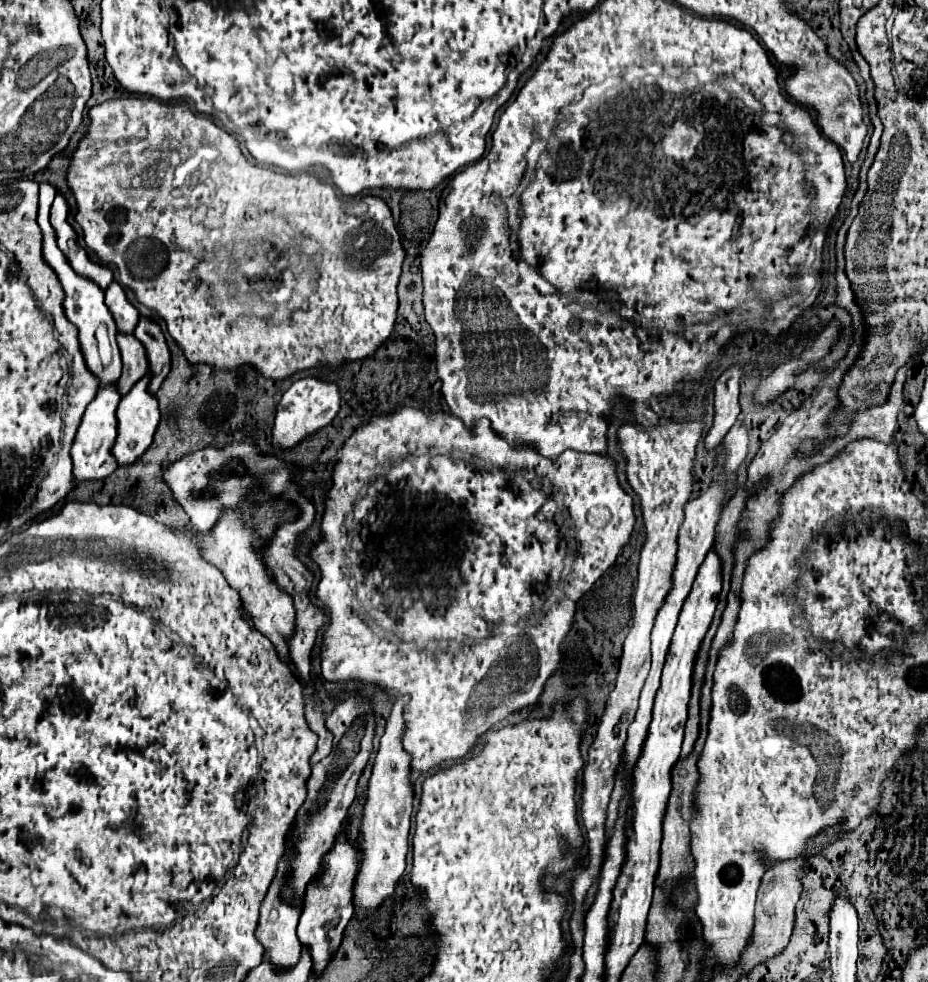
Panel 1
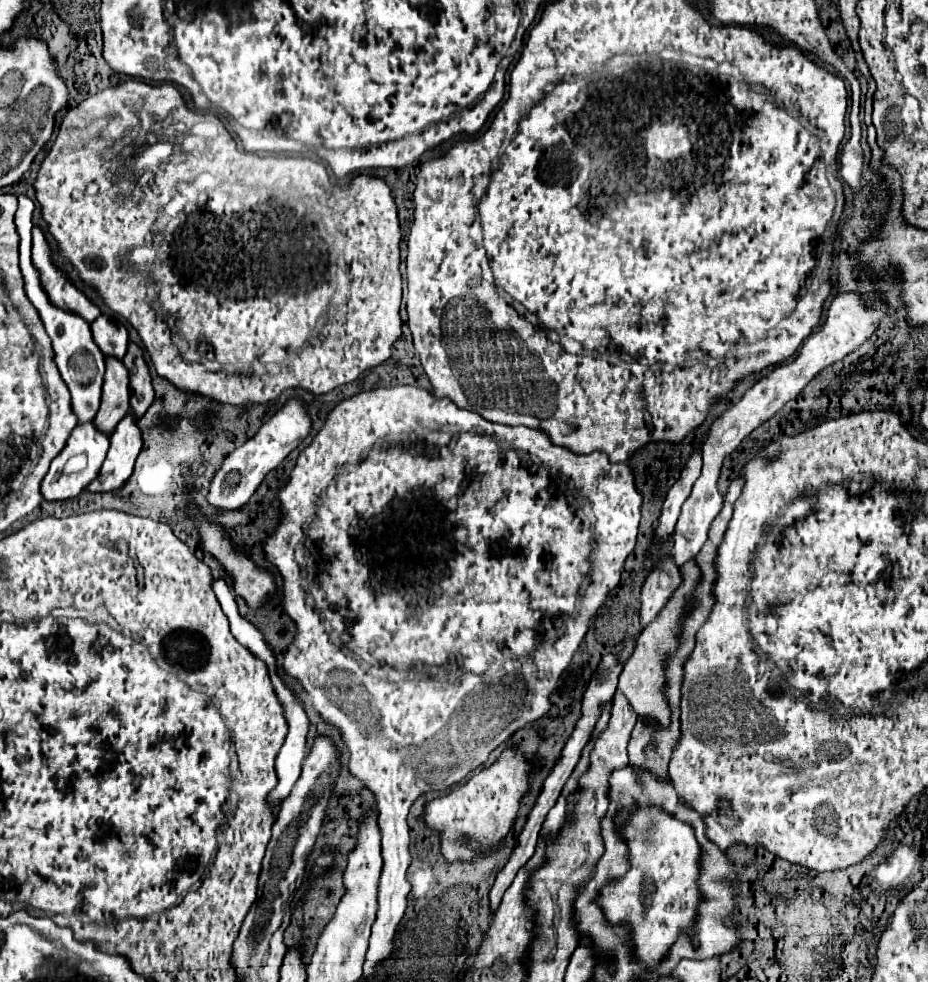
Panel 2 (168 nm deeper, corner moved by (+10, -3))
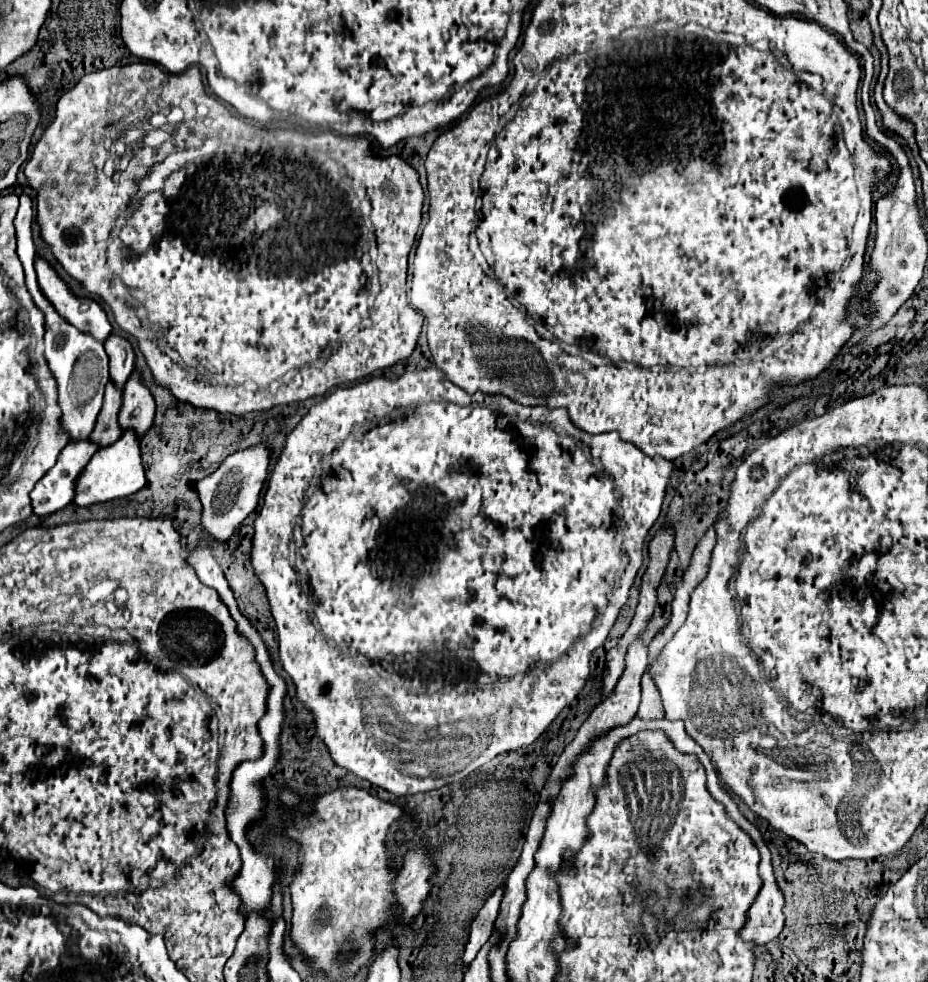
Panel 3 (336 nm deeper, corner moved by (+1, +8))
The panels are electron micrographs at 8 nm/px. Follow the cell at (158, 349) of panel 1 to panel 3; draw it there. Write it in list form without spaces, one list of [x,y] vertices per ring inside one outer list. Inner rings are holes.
[[[135,371],[123,391],[123,407],[119,411],[121,431],[135,431],[137,437],[143,437],[153,423],[155,401],[145,383],[141,383],[139,373]]]

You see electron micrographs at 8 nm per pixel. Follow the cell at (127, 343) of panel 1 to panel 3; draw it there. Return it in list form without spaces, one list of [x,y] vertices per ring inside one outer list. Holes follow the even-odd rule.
[[[107,383],[103,407],[101,407],[99,419],[95,423],[95,431],[91,433],[93,443],[99,443],[99,447],[109,447],[123,433],[123,431],[119,431],[119,425],[117,425],[119,407],[121,407],[121,391],[115,389],[113,383]]]

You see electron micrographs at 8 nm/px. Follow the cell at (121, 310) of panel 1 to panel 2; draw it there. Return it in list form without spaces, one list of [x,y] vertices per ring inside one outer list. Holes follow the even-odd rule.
[[[100,314],[92,322],[92,334],[94,334],[94,342],[104,352],[104,356],[124,358],[128,346],[128,330],[122,324],[116,324],[108,316]]]

